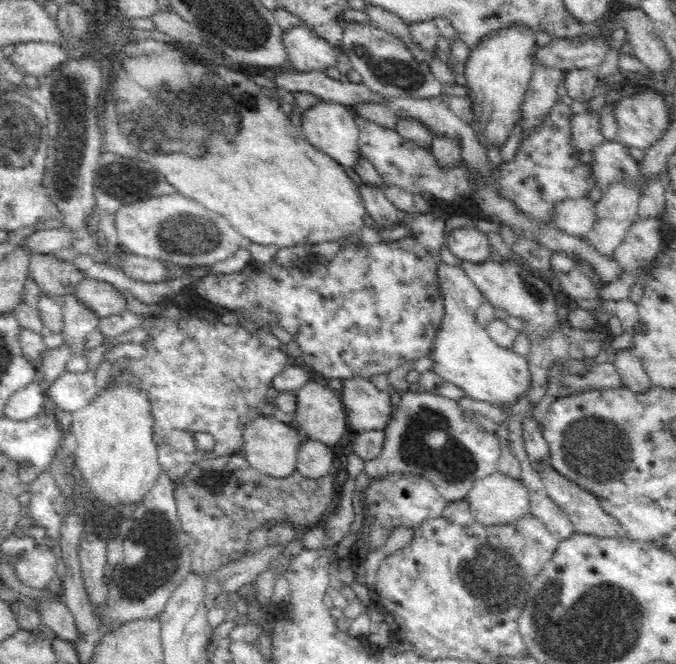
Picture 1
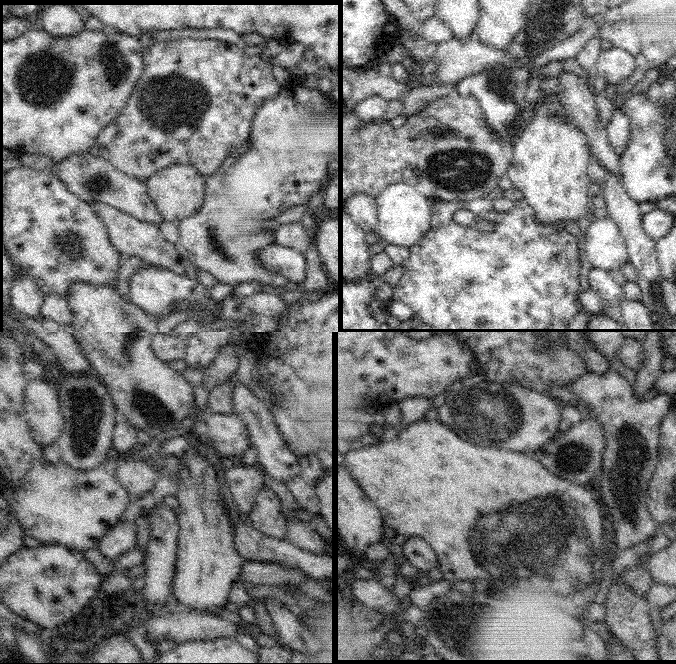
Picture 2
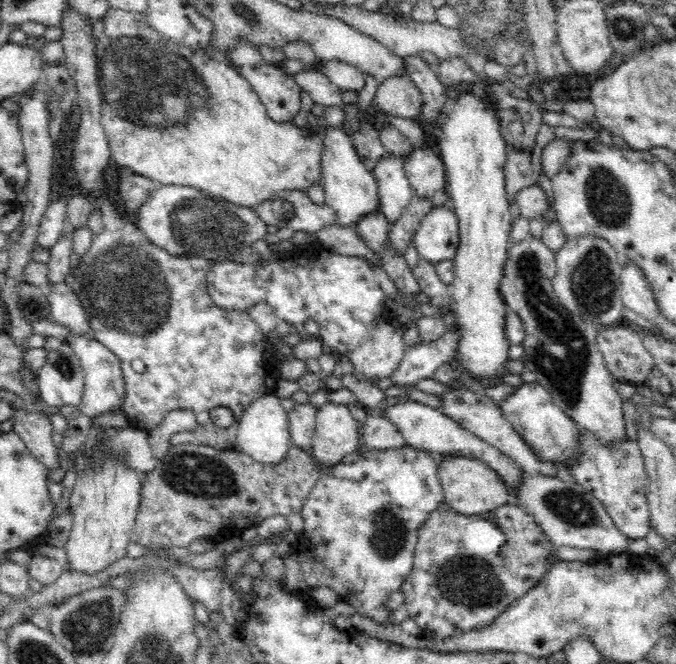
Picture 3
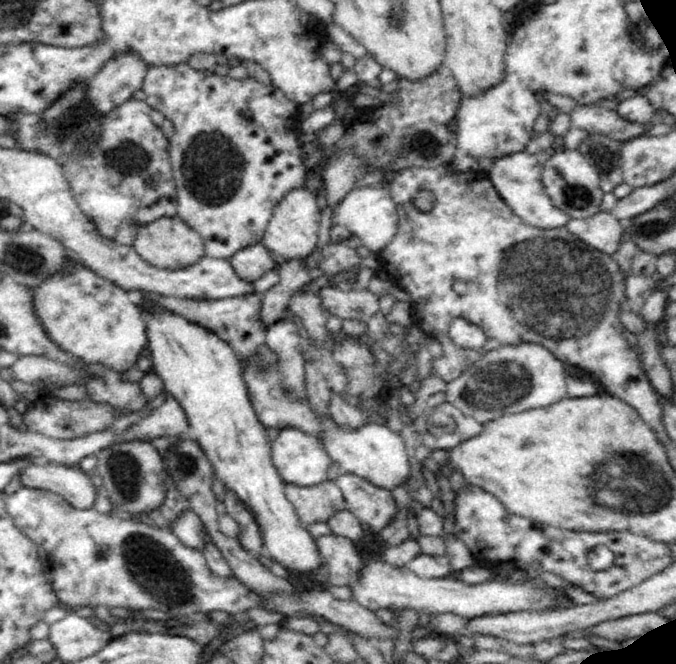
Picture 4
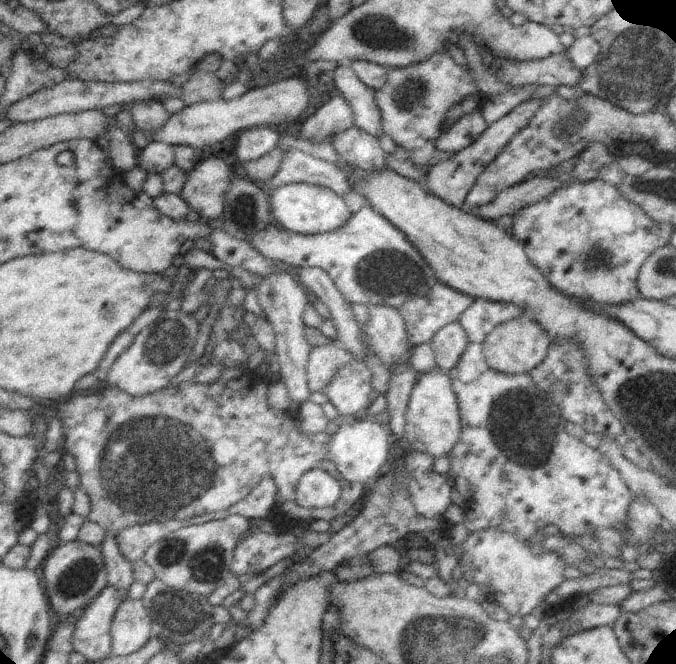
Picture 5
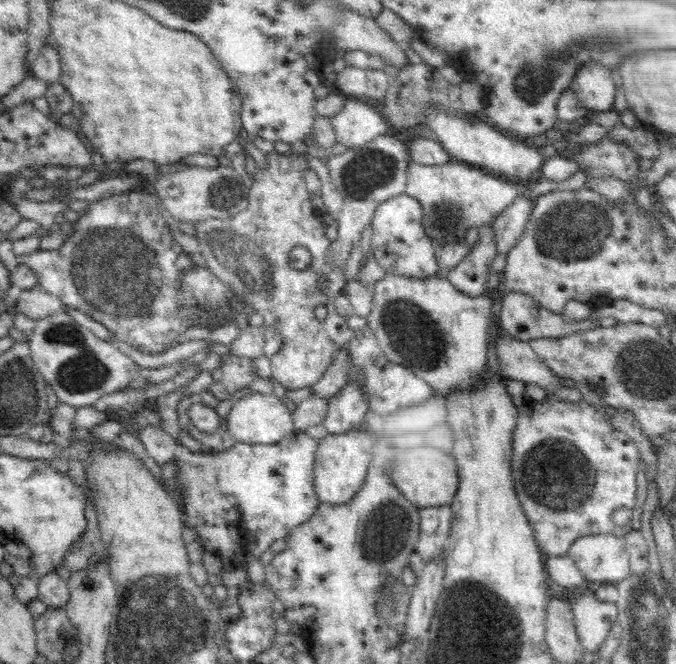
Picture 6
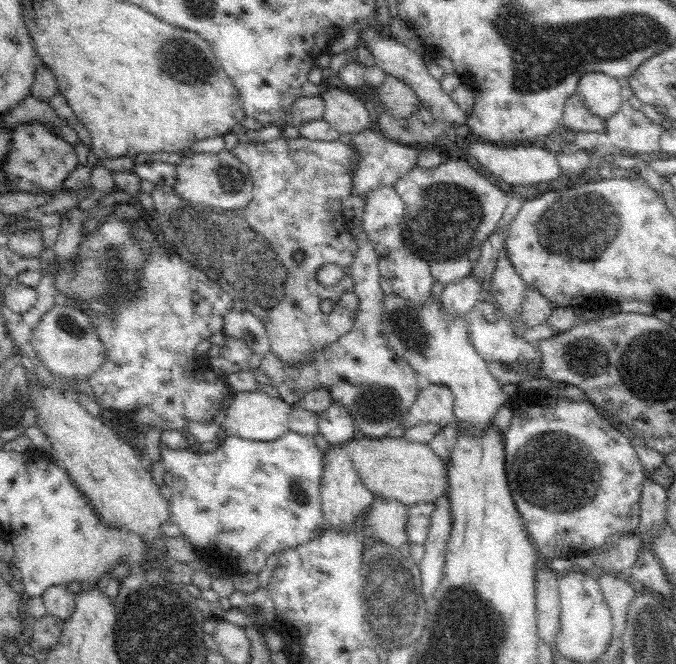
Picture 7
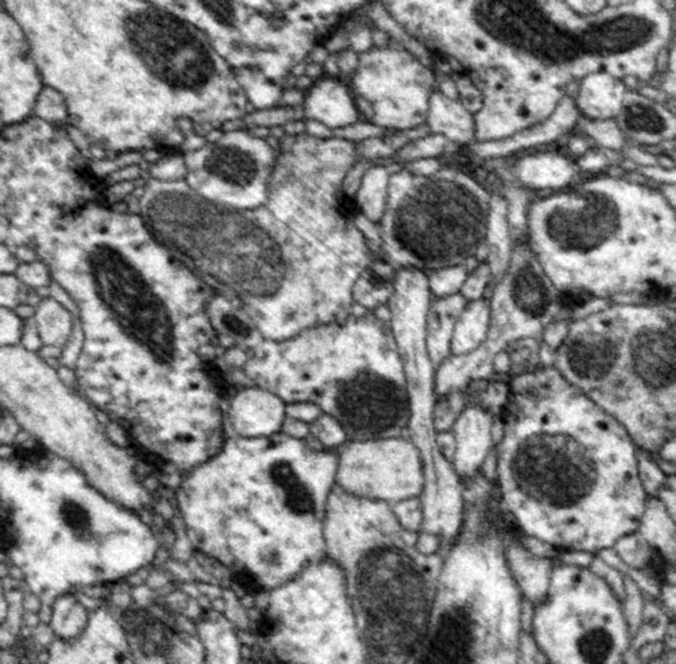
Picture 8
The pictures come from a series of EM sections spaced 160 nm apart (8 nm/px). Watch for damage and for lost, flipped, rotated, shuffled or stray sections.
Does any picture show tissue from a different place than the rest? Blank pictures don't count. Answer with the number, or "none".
none

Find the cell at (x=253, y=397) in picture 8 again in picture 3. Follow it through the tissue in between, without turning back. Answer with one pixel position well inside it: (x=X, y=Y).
(x=264, y=433)

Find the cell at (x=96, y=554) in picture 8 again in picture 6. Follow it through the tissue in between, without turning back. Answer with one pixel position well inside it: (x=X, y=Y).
(x=30, y=502)

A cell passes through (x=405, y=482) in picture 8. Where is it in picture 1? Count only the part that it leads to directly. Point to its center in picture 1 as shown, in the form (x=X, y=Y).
(x=496, y=500)

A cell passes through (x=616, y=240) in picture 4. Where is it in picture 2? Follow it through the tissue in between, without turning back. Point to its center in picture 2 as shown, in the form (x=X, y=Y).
(x=605, y=337)

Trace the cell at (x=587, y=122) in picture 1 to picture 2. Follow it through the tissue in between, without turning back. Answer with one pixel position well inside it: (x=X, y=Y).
(x=121, y=537)

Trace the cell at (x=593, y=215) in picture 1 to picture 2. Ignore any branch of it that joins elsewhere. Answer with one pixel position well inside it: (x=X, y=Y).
(x=138, y=477)

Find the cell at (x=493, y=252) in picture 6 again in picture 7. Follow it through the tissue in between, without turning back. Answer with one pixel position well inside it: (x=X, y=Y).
(x=459, y=298)

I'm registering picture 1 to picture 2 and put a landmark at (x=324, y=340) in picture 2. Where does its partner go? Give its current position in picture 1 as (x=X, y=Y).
(x=346, y=323)

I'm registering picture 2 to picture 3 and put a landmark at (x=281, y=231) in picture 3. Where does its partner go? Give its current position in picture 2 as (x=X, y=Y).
(x=405, y=423)

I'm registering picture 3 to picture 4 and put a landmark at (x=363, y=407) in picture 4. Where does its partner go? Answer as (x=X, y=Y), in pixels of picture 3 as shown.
(x=346, y=253)

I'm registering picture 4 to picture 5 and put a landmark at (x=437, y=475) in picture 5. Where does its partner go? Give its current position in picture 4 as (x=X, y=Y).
(x=310, y=160)

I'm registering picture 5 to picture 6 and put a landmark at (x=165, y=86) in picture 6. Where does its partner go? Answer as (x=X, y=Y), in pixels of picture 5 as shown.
(x=38, y=307)

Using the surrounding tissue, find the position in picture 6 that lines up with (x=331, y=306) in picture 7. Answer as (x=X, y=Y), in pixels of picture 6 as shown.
(x=331, y=306)

